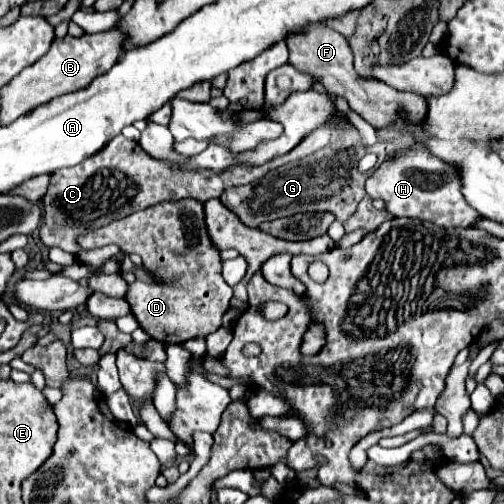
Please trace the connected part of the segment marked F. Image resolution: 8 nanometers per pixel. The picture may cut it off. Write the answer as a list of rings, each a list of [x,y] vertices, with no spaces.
[[[326,24],[310,26],[306,34],[292,34],[286,38],[288,50],[290,50],[290,62],[298,66],[298,70],[310,72],[320,78],[320,82],[326,86],[328,92],[344,96],[354,112],[358,112],[366,122],[370,122],[374,128],[381,128],[392,124],[398,118],[398,112],[406,112],[410,125],[421,124],[427,113],[427,102],[412,92],[398,92],[392,86],[376,84],[362,80],[352,64],[352,50],[348,40],[340,34],[330,30]]]

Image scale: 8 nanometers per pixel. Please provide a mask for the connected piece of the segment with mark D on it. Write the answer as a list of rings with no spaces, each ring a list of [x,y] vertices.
[[[186,198],[138,210],[136,214],[114,220],[108,226],[80,236],[78,244],[84,248],[118,244],[128,254],[140,254],[148,270],[174,280],[174,284],[164,286],[148,286],[140,280],[130,284],[126,300],[150,338],[162,344],[182,344],[220,328],[222,314],[232,300],[232,288],[226,286],[222,278],[222,260],[206,234],[204,210],[200,202]]]

